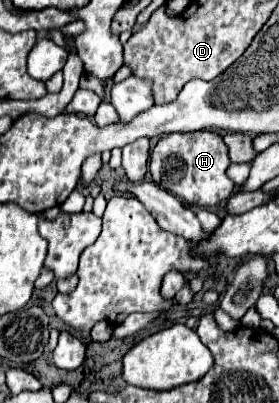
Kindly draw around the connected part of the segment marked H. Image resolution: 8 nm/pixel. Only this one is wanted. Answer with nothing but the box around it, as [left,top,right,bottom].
[150,130,234,208]

